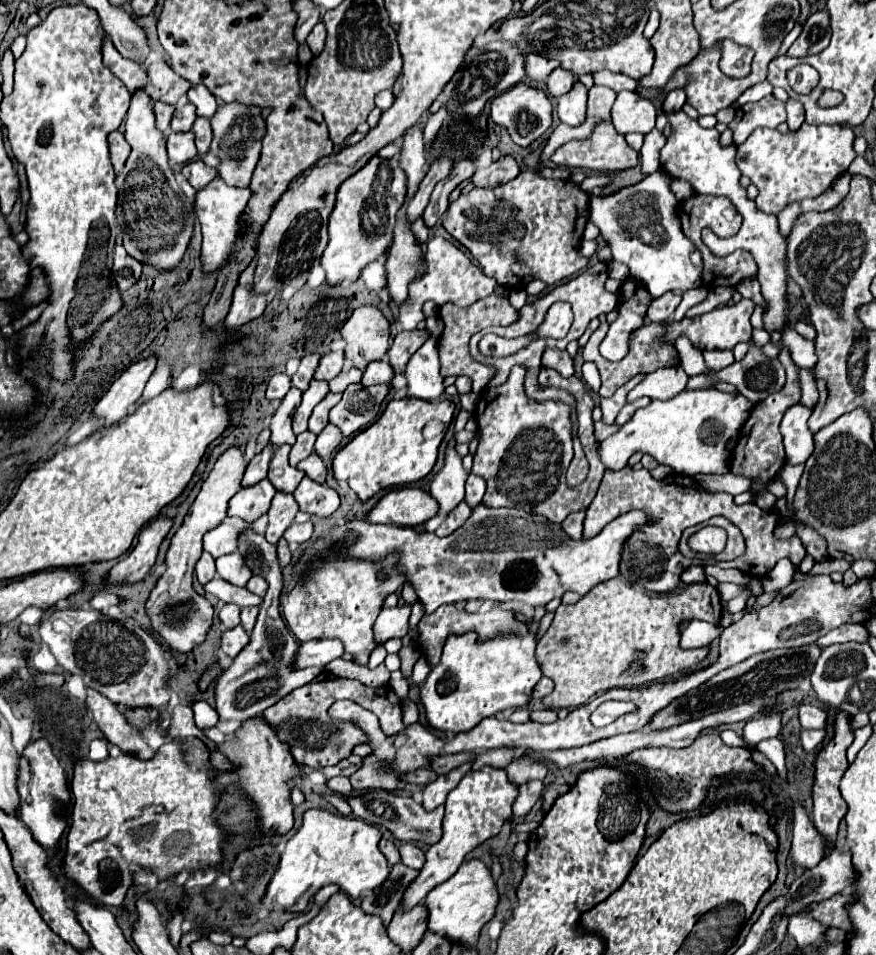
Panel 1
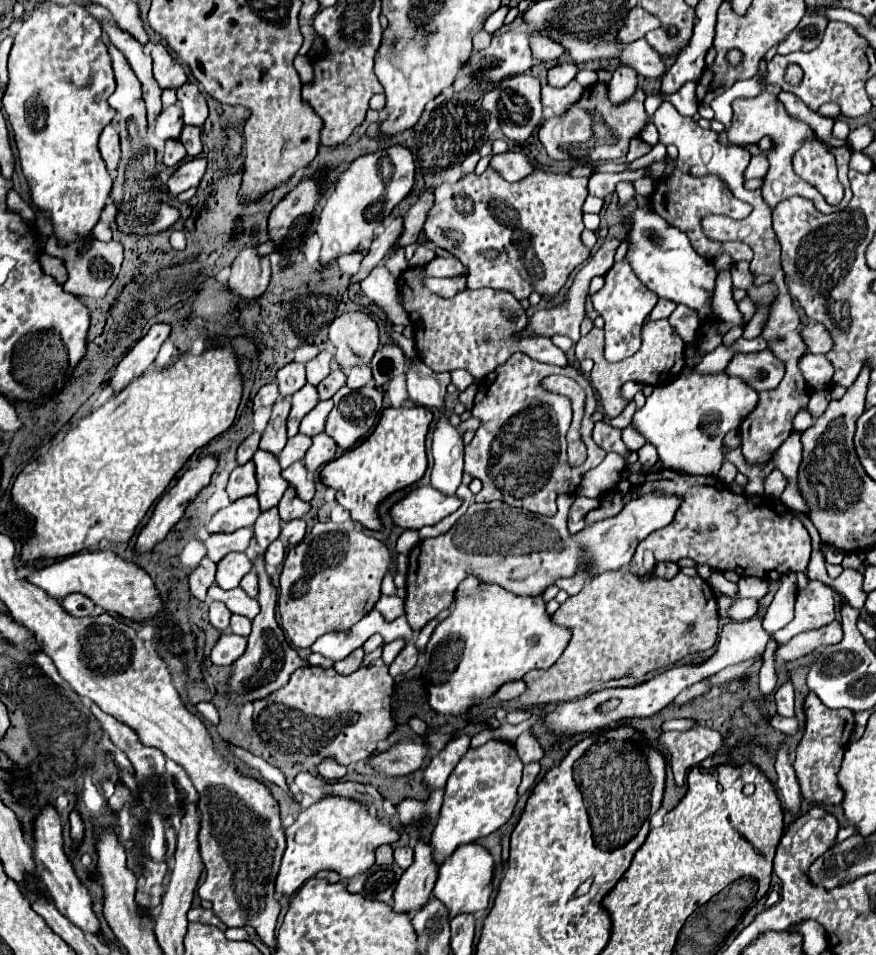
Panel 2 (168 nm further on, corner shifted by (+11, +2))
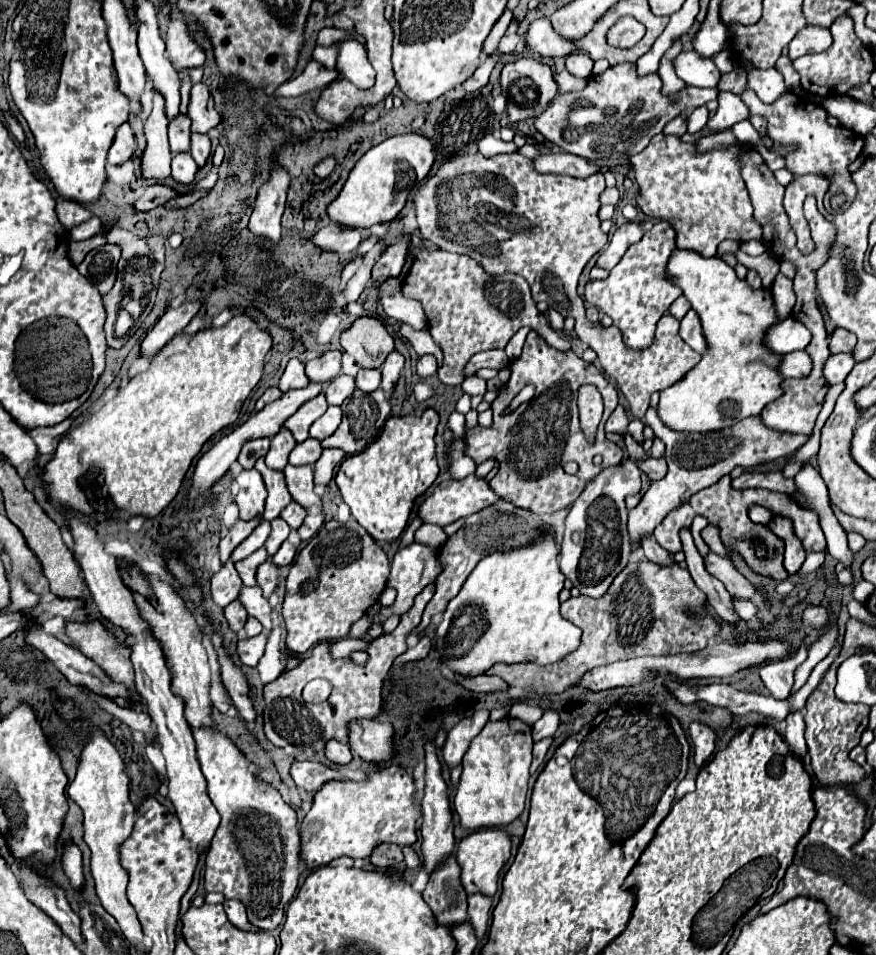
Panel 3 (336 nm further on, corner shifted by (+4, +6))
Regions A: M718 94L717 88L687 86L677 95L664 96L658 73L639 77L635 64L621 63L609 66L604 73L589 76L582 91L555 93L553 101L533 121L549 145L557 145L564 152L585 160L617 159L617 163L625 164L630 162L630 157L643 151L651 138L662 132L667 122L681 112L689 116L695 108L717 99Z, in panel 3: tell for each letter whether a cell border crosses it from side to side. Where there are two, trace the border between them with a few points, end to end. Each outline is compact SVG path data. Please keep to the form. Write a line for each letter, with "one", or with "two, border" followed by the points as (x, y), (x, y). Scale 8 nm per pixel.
A: one

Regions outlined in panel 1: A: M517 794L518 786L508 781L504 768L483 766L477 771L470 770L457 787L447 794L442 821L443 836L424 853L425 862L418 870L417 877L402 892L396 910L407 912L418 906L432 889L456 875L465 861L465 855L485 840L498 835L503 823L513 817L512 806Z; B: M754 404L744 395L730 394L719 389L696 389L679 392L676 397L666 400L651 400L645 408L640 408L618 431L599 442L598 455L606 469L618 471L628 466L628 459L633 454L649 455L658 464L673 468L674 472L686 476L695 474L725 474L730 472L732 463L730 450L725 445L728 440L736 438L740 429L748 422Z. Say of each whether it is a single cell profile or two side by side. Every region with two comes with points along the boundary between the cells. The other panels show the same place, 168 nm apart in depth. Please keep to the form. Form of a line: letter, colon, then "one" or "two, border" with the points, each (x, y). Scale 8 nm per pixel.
A: one
B: one

